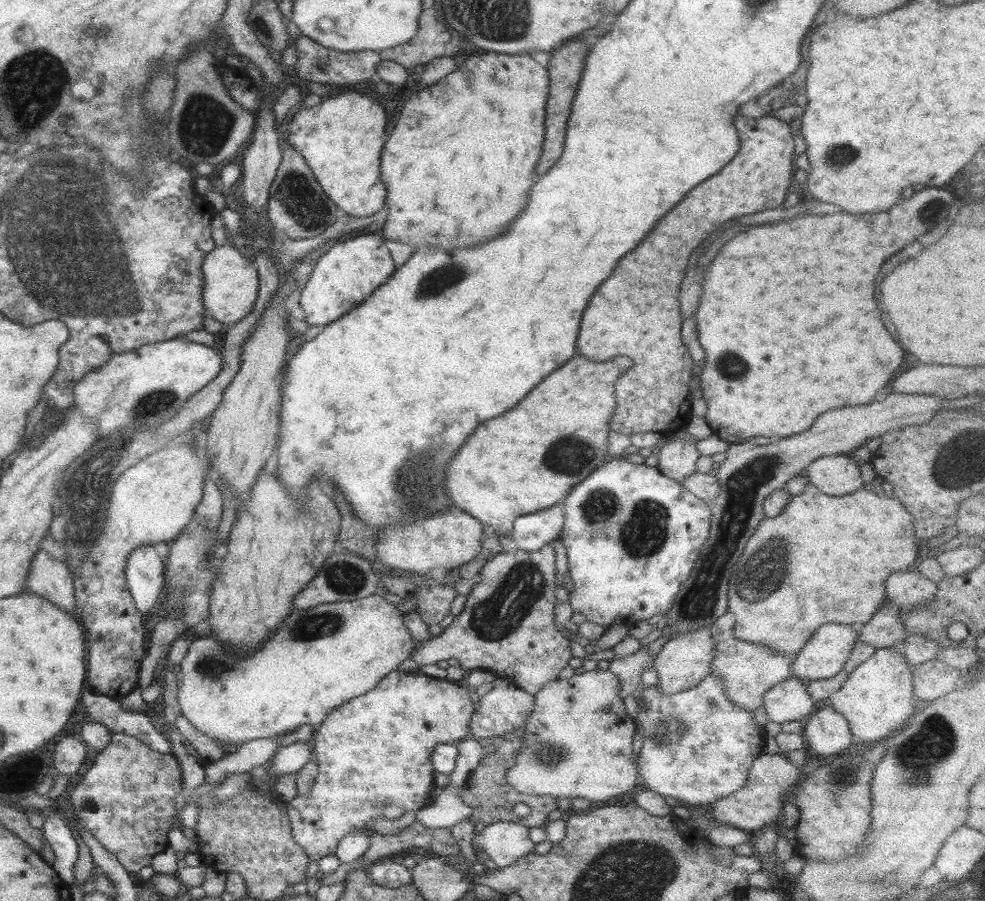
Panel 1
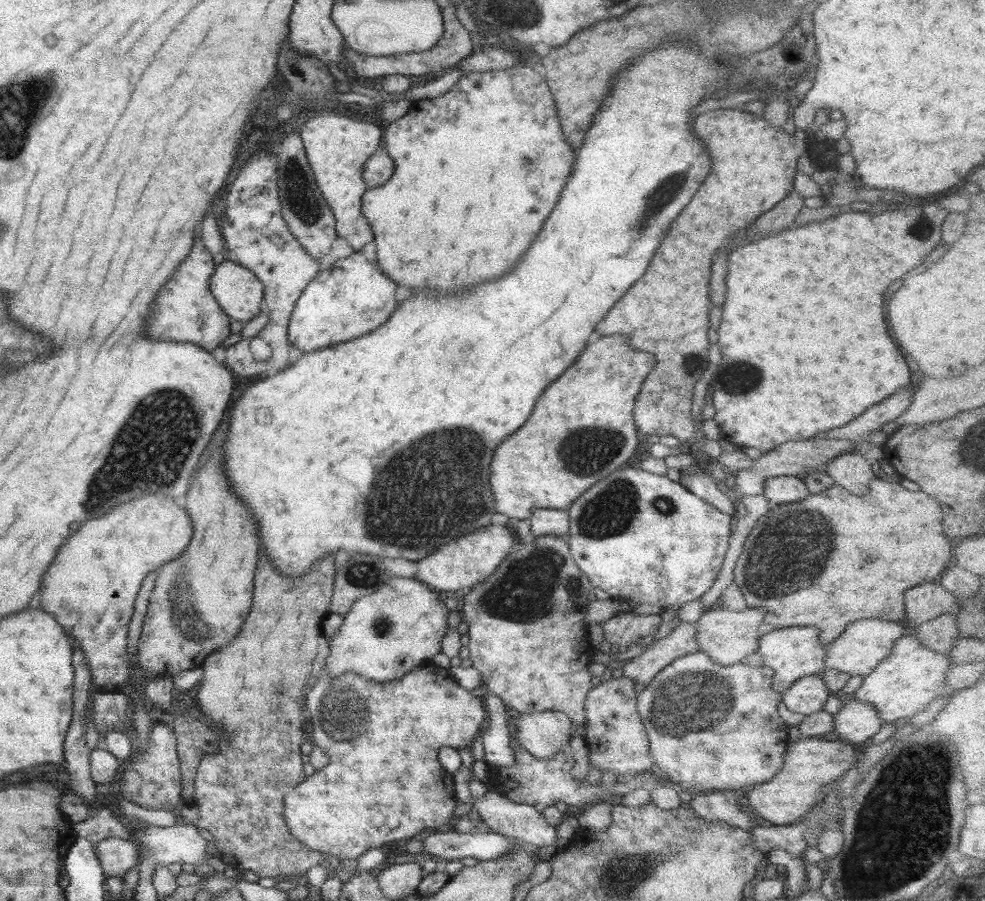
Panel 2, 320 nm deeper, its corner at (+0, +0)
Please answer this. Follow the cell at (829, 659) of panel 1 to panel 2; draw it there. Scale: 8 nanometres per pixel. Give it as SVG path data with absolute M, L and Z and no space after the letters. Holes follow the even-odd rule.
M860 619L851 622L832 644L827 645L825 668L848 673L850 676L868 676L892 652L895 642L907 634L897 621Z

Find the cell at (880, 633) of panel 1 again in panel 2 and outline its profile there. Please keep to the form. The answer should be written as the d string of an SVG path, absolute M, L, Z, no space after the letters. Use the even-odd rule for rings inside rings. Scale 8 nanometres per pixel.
M950 613L916 624L915 627L909 628L907 633L916 636L933 651L945 654L951 652L956 639L960 636L959 628L956 626L956 615Z

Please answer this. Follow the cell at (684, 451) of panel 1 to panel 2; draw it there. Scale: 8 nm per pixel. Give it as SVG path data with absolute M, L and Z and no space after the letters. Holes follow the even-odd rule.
M696 467L688 468L682 471L679 483L692 494L703 498L722 512L734 516L735 506L732 496L722 493L716 487L717 480L710 472L702 472Z

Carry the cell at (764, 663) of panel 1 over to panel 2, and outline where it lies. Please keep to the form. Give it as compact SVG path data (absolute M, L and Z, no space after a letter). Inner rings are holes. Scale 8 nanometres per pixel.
M789 626L774 628L759 638L759 647L763 666L773 670L772 688L779 693L786 692L799 678L821 675L825 668L827 646L819 639L820 631L814 627Z

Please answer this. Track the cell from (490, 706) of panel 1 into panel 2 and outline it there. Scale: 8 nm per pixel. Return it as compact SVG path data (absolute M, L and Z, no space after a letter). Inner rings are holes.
M545 710L530 714L511 711L511 714L511 736L520 741L520 746L532 757L550 759L569 748L575 728L564 712Z

